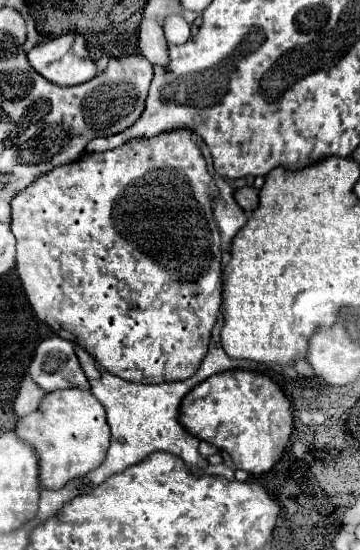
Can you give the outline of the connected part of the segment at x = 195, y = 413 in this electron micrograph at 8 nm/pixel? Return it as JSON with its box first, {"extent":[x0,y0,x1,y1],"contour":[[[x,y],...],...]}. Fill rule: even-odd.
{"extent":[179,371,293,475],"contour":[[[223,371],[201,381],[181,401],[179,423],[193,437],[227,451],[237,469],[251,475],[267,473],[281,457],[293,431],[293,411],[283,391],[253,371]]]}

